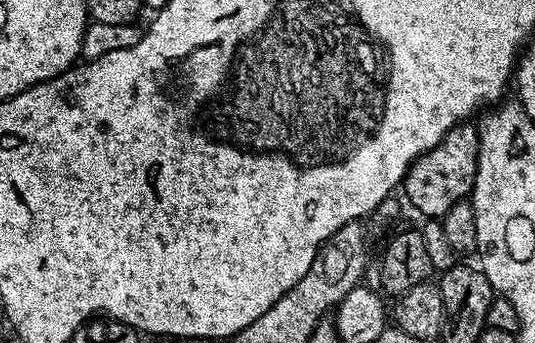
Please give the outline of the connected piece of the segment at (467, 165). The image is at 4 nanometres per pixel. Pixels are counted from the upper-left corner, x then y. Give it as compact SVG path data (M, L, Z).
M457 124L442 136L434 148L413 160L410 169L404 173L402 191L408 202L421 214L424 220L443 219L454 204L465 201L472 193L478 172L478 152L480 151L480 132L475 125Z

